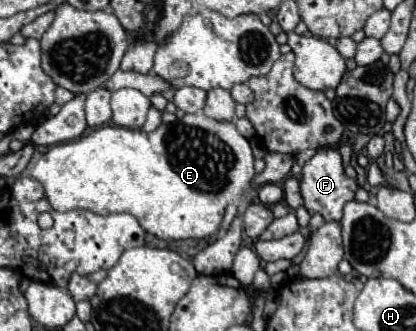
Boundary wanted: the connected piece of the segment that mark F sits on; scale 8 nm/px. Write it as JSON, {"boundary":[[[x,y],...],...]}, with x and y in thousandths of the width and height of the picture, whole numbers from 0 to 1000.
{"boundary":[[[788,441],[788,447],[769,447],[760,459],[760,471],[745,477],[731,495],[721,574],[726,574],[726,598],[731,598],[731,628],[745,647],[769,640],[784,671],[798,671],[798,665],[817,665],[822,659],[822,628],[827,628],[827,616],[837,604],[851,604],[851,580],[861,574],[861,556],[856,556],[856,544],[841,544],[827,526],[817,459],[808,447]]]}

